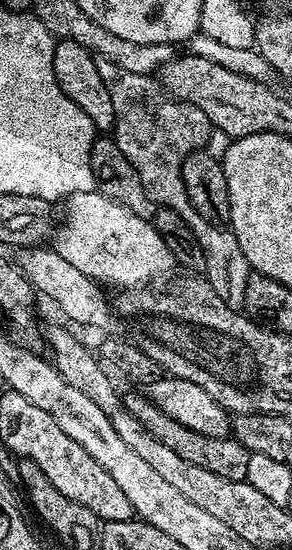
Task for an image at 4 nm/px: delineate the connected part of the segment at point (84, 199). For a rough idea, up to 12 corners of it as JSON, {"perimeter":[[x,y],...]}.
{"perimeter":[[100,191],[64,200],[55,250],[97,283],[175,267],[152,222]]}

